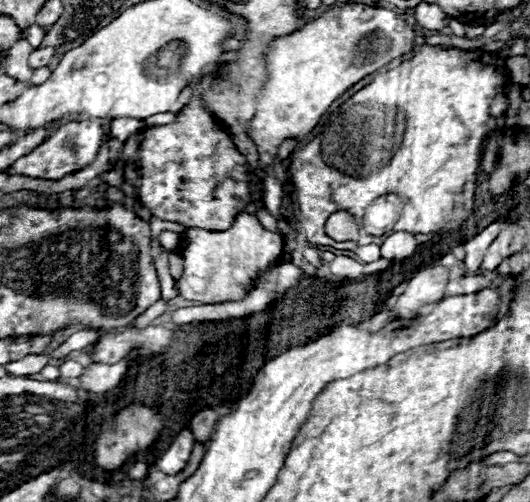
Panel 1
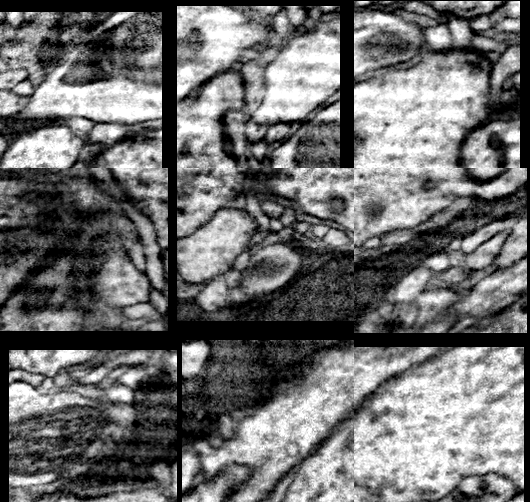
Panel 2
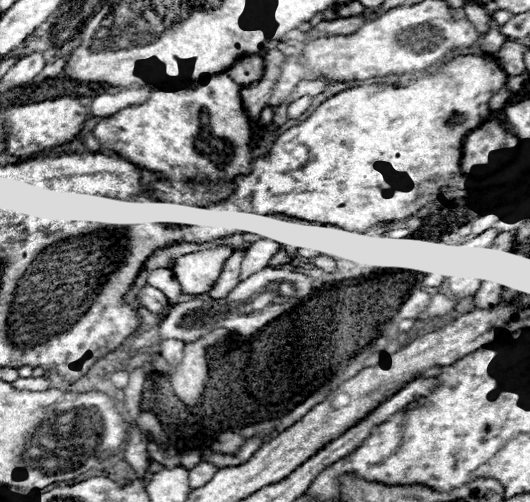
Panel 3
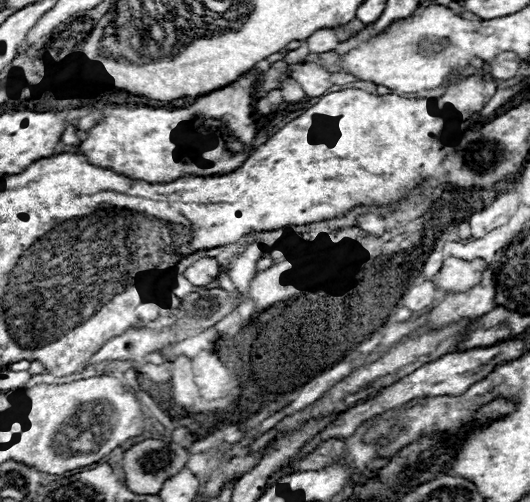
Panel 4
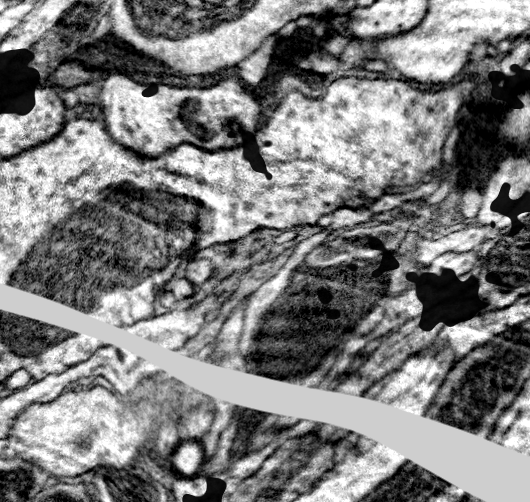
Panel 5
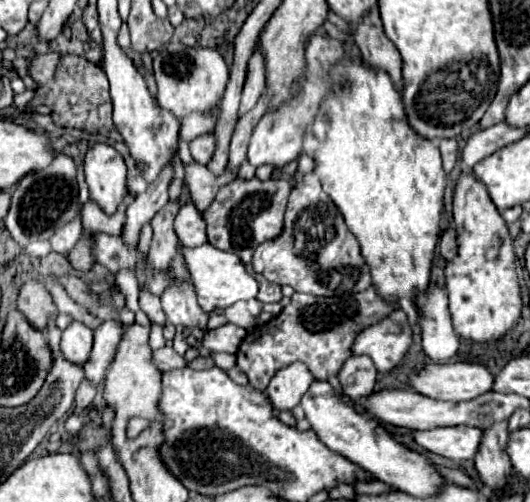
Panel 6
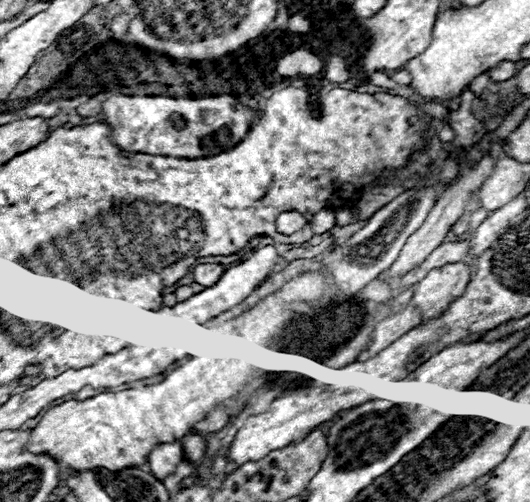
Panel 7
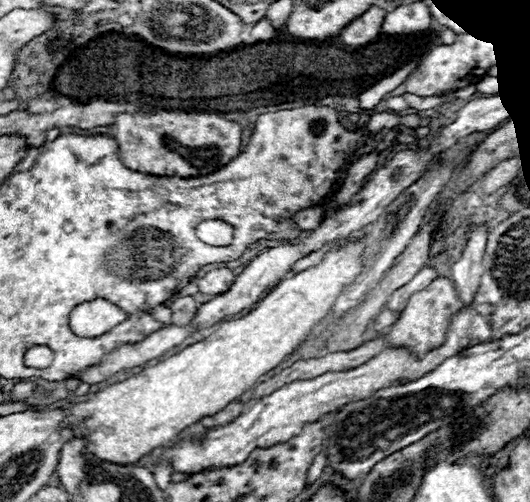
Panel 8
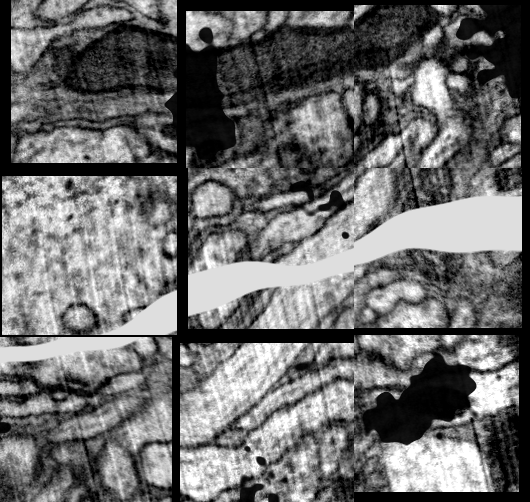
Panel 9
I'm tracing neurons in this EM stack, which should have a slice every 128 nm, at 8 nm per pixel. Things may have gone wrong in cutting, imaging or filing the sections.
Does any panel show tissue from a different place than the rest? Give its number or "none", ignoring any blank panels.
6

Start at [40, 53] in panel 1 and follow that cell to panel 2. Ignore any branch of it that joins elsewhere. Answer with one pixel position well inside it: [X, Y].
[8, 80]

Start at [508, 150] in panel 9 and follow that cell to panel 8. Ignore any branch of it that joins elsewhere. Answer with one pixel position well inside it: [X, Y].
[507, 171]

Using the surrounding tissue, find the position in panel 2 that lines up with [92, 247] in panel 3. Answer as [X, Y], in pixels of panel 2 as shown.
[84, 233]

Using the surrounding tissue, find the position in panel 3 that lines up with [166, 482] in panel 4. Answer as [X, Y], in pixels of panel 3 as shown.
[156, 500]

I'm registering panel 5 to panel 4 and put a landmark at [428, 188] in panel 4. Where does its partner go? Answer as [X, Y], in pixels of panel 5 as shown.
[438, 189]

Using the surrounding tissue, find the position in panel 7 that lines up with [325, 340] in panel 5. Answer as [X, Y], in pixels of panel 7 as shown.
[321, 358]

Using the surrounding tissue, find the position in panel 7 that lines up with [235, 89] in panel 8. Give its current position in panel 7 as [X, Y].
[242, 74]

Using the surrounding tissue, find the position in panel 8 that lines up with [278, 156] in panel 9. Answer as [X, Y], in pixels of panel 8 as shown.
[268, 169]

